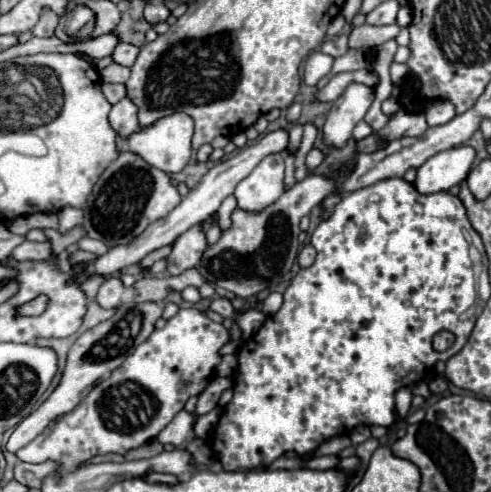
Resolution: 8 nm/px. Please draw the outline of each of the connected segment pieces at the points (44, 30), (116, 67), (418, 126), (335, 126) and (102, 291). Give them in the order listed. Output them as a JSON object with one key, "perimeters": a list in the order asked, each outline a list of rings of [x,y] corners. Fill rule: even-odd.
{"perimeters":[[[[43,8],[41,18],[39,18],[39,22],[35,24],[35,28],[33,28],[33,34],[35,34],[35,36],[53,36],[53,30],[55,30],[57,22],[59,22],[59,16],[57,16],[53,10]]],[[[113,62],[105,70],[101,70],[101,80],[103,82],[127,82],[129,80],[129,68]]],[[[399,110],[397,114],[393,114],[389,118],[389,122],[381,128],[375,130],[373,134],[383,140],[383,142],[391,142],[403,136],[417,136],[423,134],[427,130],[427,122],[423,112],[409,112],[409,110]]],[[[349,84],[347,90],[335,100],[325,120],[323,144],[333,150],[345,148],[345,144],[351,140],[355,124],[363,120],[371,102],[373,102],[373,88],[365,84]]],[[[115,276],[107,278],[103,282],[103,286],[99,288],[99,294],[97,294],[97,304],[99,306],[105,306],[105,308],[117,308],[121,304],[121,296],[123,296],[123,282]]]]}

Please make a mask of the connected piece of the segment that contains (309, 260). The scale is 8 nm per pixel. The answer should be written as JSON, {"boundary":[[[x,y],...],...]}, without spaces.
{"boundary":[[[305,244],[305,246],[303,246],[303,250],[301,250],[301,252],[299,252],[299,256],[297,256],[297,262],[299,262],[299,266],[301,266],[301,268],[309,268],[309,266],[315,262],[315,256],[317,256],[315,248],[313,248],[311,244]]]}

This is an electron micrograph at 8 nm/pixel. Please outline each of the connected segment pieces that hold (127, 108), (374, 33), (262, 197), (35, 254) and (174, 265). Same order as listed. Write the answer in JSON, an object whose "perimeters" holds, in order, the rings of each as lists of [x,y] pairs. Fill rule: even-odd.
{"perimeters":[[[[125,96],[123,100],[119,100],[111,114],[109,114],[109,122],[111,126],[115,128],[115,132],[121,136],[121,138],[127,138],[129,134],[133,134],[133,130],[139,128],[139,122],[137,122],[137,106],[131,102],[129,96]]],[[[387,24],[387,26],[357,26],[349,34],[349,46],[351,48],[375,48],[381,46],[383,42],[395,38],[399,34],[401,26],[399,24]]],[[[281,152],[265,156],[253,172],[235,188],[237,206],[243,210],[263,210],[285,192],[285,158]]],[[[25,240],[21,246],[17,246],[11,254],[17,260],[45,260],[51,256],[51,242],[29,242]]],[[[201,224],[191,226],[177,242],[173,242],[173,250],[167,256],[167,270],[171,276],[177,276],[189,268],[195,268],[201,260],[201,254],[207,248],[205,230]]]]}

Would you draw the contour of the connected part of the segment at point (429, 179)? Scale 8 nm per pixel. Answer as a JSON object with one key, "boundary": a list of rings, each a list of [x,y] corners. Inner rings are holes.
{"boundary":[[[457,146],[443,150],[429,158],[417,170],[415,186],[421,194],[435,194],[449,190],[451,186],[463,182],[473,166],[475,150],[471,146]]]}

